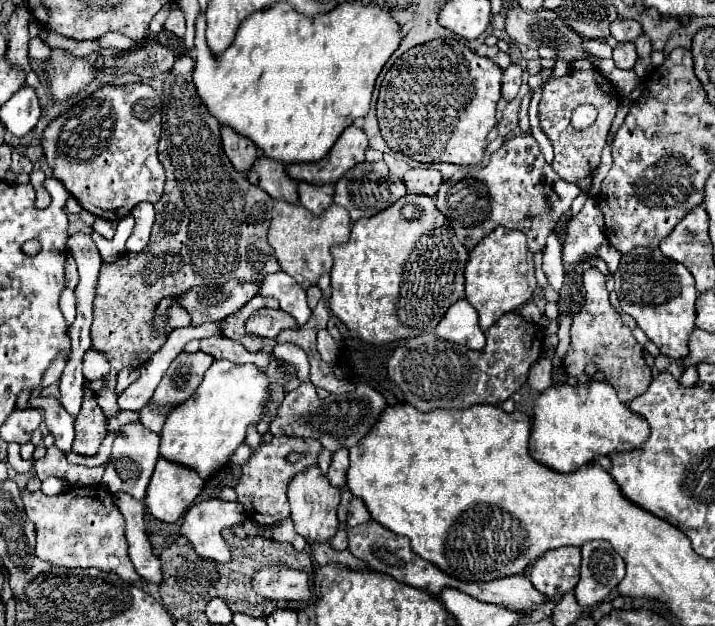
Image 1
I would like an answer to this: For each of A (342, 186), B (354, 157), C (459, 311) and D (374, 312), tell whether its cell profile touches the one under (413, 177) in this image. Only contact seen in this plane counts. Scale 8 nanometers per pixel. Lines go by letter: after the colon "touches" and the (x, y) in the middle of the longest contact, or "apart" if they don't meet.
A: touches (404, 185)
B: apart
C: apart
D: touches (421, 193)

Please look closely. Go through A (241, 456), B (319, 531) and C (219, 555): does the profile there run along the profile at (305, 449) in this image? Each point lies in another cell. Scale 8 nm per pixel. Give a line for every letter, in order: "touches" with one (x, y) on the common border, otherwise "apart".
A: touches (247, 460)
B: touches (288, 485)
C: touches (243, 507)

